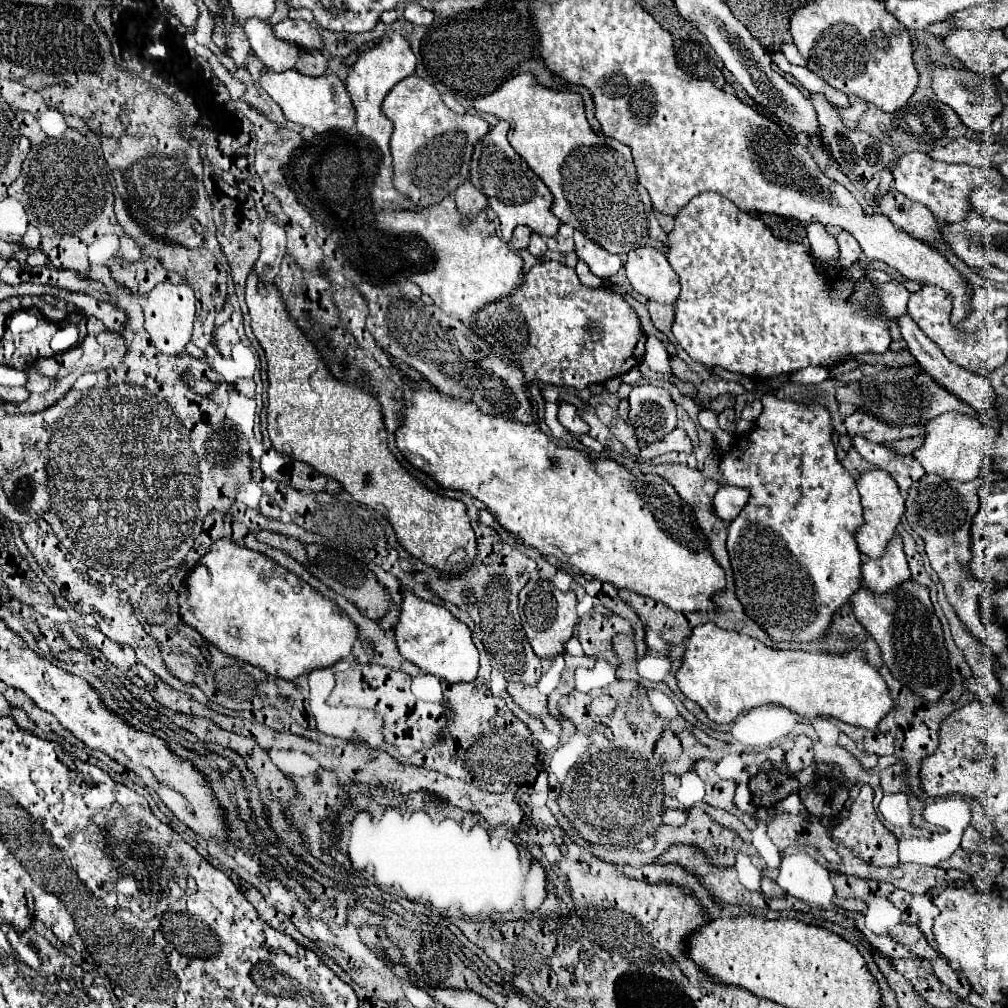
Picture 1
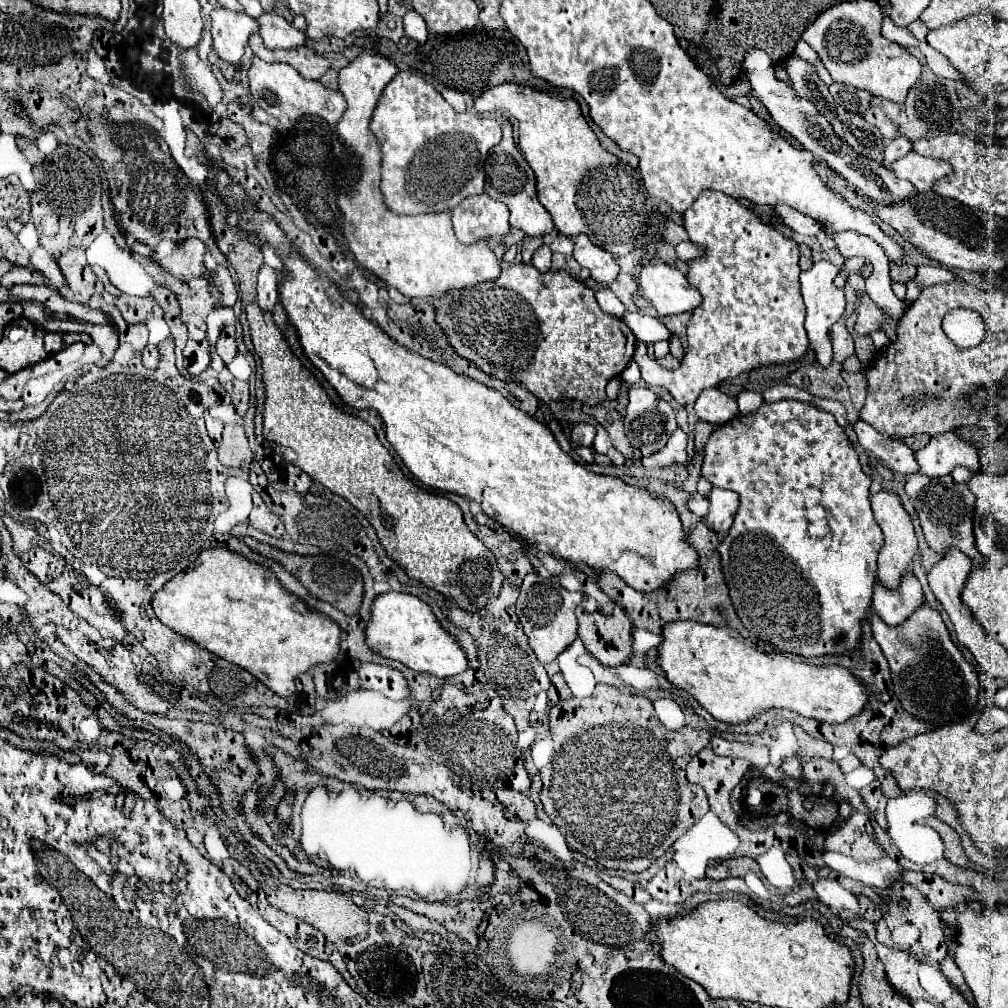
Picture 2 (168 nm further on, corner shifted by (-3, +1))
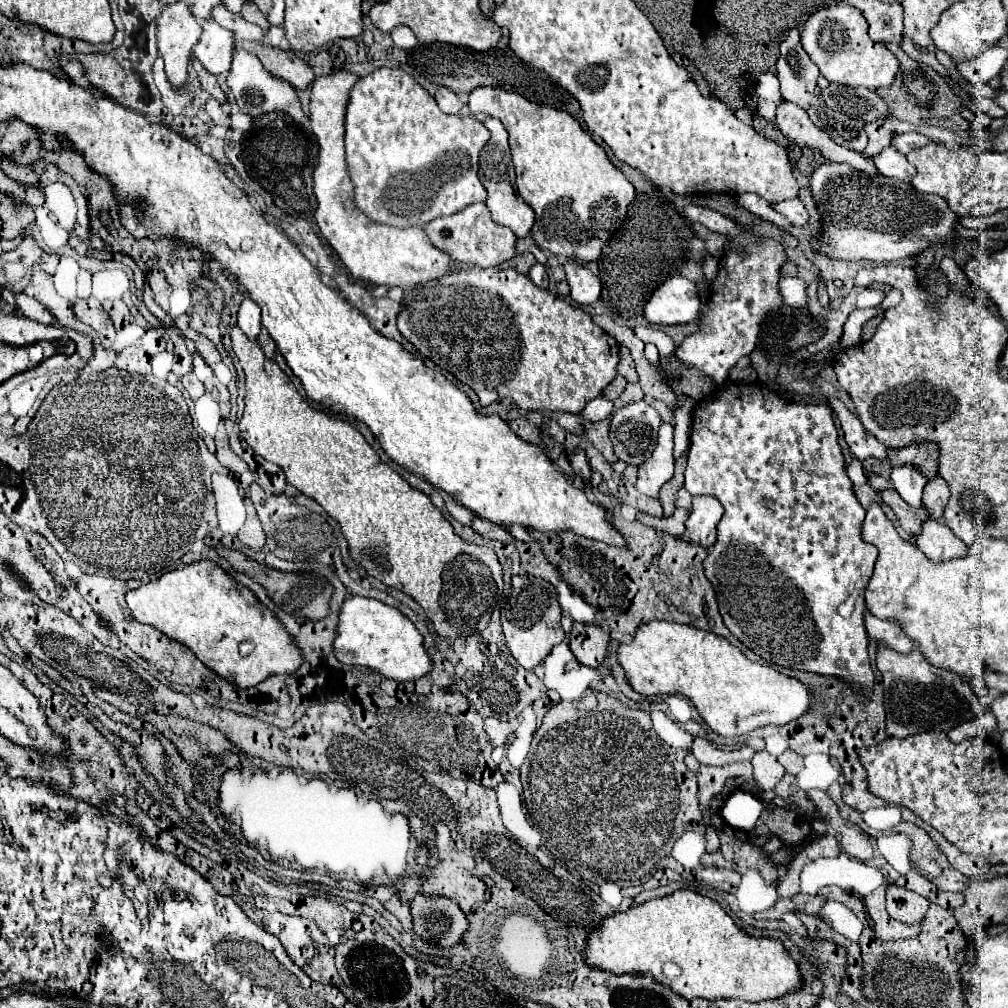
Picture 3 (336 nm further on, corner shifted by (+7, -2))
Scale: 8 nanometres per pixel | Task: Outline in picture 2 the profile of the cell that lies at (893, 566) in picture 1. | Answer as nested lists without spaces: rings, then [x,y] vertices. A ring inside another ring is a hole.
[[[906,573],[902,577],[902,585],[896,591],[888,591],[876,581],[872,611],[890,627],[902,625],[922,603],[924,593],[918,579],[912,573]]]

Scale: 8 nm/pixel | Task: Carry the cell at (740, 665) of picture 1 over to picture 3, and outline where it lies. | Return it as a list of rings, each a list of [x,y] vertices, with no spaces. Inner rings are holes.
[[[648,622],[636,630],[632,644],[620,644],[618,660],[626,670],[626,676],[632,688],[644,696],[652,694],[684,694],[690,698],[700,714],[700,718],[720,736],[740,736],[754,728],[768,724],[788,724],[792,720],[808,714],[816,700],[820,700],[818,692],[808,684],[776,672],[770,666],[762,666],[758,662],[748,660],[736,646],[732,646],[726,638],[698,630],[694,626],[672,624],[672,622]]]

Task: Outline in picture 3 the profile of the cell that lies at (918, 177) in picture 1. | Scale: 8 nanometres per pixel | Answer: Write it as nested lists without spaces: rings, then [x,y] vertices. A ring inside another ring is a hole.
[[[892,146],[884,148],[884,152],[880,152],[874,158],[874,166],[890,178],[898,178],[904,182],[910,182],[912,176],[916,174],[916,168],[906,160],[906,156],[902,156],[900,152],[896,152]]]

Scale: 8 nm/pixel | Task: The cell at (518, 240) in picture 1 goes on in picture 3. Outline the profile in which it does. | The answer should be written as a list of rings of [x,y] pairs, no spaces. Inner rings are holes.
[[[518,254],[518,256],[514,256],[510,262],[508,262],[508,266],[510,268],[514,268],[514,270],[518,270],[520,274],[528,274],[528,270],[530,270],[530,266],[536,262],[536,258],[532,256],[532,254]]]

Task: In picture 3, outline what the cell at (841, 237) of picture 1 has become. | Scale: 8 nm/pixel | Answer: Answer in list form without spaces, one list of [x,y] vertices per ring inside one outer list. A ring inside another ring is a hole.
[[[784,200],[784,202],[780,202],[780,204],[776,204],[774,206],[782,216],[786,216],[792,224],[796,224],[796,226],[802,226],[802,228],[806,228],[808,226],[808,220],[810,220],[810,214],[808,214],[808,210],[806,210],[806,206],[802,204],[802,200]]]

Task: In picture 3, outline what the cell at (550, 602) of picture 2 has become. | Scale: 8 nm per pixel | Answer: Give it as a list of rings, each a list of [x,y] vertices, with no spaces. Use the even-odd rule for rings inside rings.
[[[534,576],[512,578],[512,592],[504,598],[504,606],[502,606],[502,628],[504,628],[506,644],[520,666],[532,670],[534,666],[544,662],[544,658],[552,652],[556,644],[564,640],[560,618],[562,618],[562,610],[558,604],[558,592],[550,582]]]

